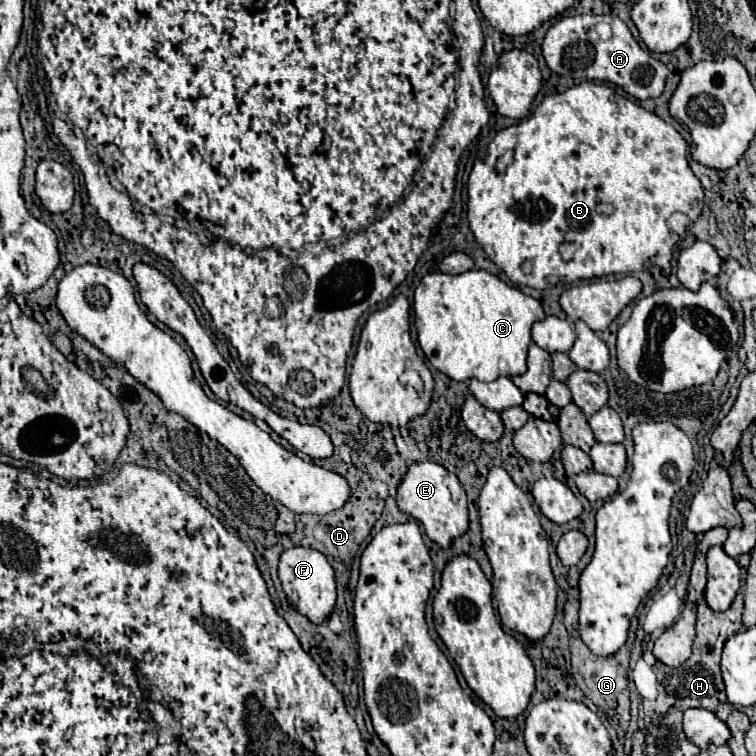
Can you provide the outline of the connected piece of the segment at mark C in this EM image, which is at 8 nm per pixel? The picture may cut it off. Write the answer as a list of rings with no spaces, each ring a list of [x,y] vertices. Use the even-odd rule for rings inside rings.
[[[472,269],[460,275],[428,273],[414,291],[414,325],[418,331],[418,343],[426,359],[454,381],[468,381],[472,377],[478,381],[494,381],[502,375],[516,377],[526,373],[526,355],[532,341],[530,327],[544,317],[546,315],[536,299],[482,269]]]

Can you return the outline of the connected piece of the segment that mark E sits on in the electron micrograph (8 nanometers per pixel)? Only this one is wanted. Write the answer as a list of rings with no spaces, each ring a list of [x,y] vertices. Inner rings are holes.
[[[432,461],[412,463],[408,467],[408,473],[402,479],[402,483],[398,487],[398,495],[396,495],[400,511],[414,517],[418,523],[422,523],[426,535],[440,549],[448,549],[456,537],[460,537],[468,531],[468,525],[470,525],[464,489],[460,487],[460,499],[458,501],[452,499],[452,491],[446,483],[446,477],[448,477],[448,471],[438,463],[432,463]]]

